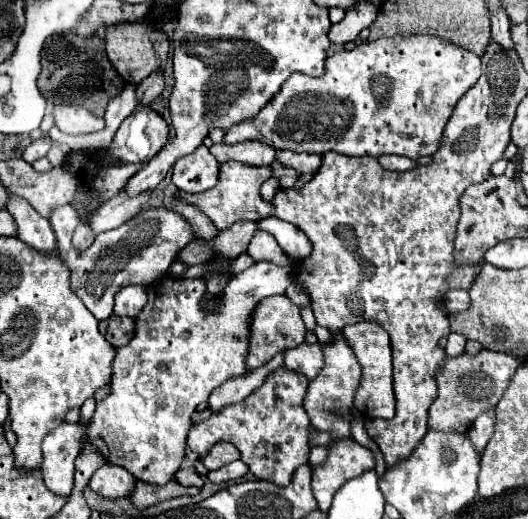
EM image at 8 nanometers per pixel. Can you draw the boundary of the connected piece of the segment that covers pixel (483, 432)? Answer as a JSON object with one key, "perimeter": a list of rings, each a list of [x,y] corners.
{"perimeter":[[[492,407],[492,409],[484,411],[482,415],[478,415],[476,421],[472,423],[468,435],[470,435],[470,439],[472,439],[472,443],[476,445],[478,451],[482,451],[482,449],[488,445],[486,441],[488,441],[488,439],[492,437],[492,433],[494,433],[494,421],[496,421],[496,411],[494,411],[494,407]]]}

